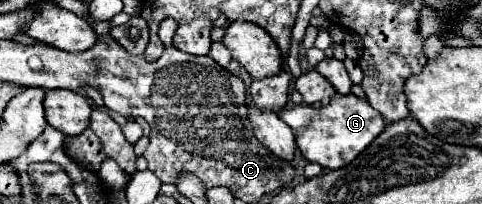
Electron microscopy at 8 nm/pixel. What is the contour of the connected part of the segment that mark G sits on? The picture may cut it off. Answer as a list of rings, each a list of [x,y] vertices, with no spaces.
[[[336,94],[328,106],[320,108],[308,104],[286,108],[278,116],[294,130],[302,156],[308,162],[316,162],[326,170],[338,170],[350,164],[386,126],[384,118],[372,106],[368,106],[368,100],[360,100],[354,94]]]

